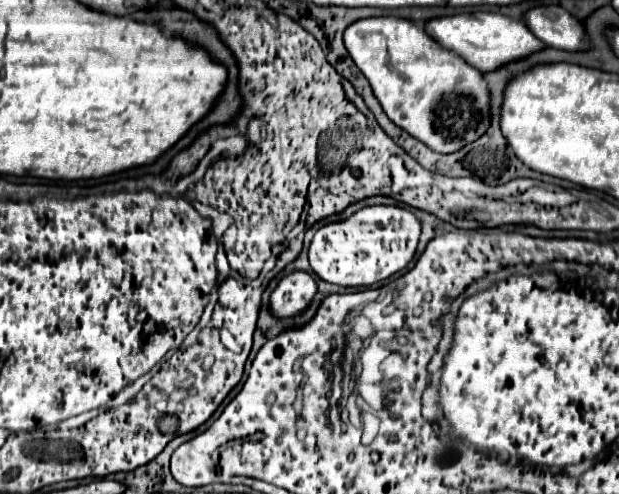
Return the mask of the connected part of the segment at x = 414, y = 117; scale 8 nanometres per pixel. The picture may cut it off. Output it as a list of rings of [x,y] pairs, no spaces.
[[[367,17],[351,23],[343,33],[343,43],[355,61],[355,65],[369,79],[375,97],[383,111],[395,125],[423,141],[427,147],[439,153],[453,153],[467,143],[473,143],[487,131],[489,125],[489,93],[483,81],[483,73],[467,65],[459,55],[439,47],[417,21],[399,17]]]

